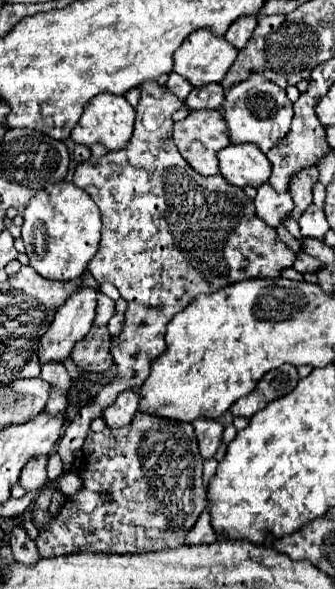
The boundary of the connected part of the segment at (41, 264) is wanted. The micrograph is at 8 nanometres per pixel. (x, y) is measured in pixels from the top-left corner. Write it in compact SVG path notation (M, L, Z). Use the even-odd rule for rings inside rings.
M63 181L55 187L47 187L47 191L41 191L35 199L31 199L21 215L25 219L21 231L29 267L51 281L79 279L99 247L101 215L95 203L91 203L91 197L85 195L85 191L79 191L73 183Z

